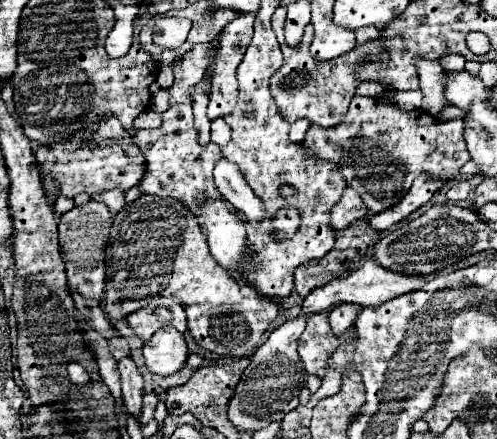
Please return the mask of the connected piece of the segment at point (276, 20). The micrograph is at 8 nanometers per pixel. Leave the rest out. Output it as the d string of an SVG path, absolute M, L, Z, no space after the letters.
M278 5L272 17L272 27L274 27L274 33L280 35L280 39L284 39L284 19L286 19L286 7Z

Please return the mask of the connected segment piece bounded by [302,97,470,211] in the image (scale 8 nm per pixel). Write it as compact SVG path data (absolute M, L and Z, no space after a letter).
M354 97L350 103L350 109L342 123L334 127L318 127L312 125L306 131L306 139L302 141L302 149L306 149L306 155L314 155L320 161L330 161L338 165L338 171L346 179L348 187L356 189L362 201L370 211L384 211L400 201L400 197L410 189L412 181L426 173L430 177L440 177L444 173L442 167L454 167L454 175L460 173L460 167L470 161L470 153L466 149L464 137L462 137L462 121L440 121L438 117L426 113L424 109L414 111L400 111L394 103L380 101L378 97Z

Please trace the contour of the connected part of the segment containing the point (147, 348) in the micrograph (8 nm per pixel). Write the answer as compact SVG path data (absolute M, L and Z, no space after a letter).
M172 327L154 333L154 337L142 347L142 353L148 371L158 375L176 373L188 359L184 335Z

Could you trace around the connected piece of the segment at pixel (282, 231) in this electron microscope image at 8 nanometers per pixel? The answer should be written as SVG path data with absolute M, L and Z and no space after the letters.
M284 207L276 213L274 221L272 221L272 231L276 233L278 239L288 239L296 233L296 229L300 227L300 215L294 207Z

